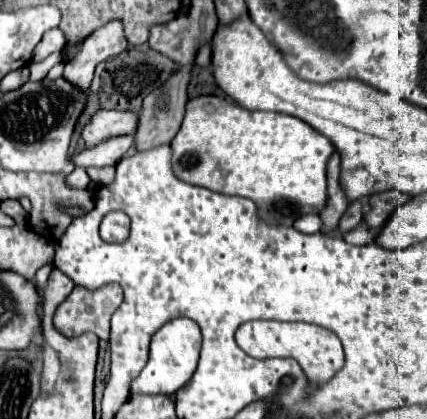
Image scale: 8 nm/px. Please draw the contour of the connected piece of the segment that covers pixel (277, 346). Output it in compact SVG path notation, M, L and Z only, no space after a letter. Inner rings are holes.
M246 321L236 331L236 343L248 355L266 359L266 357L294 357L308 379L314 385L324 383L330 379L342 365L344 365L344 351L340 339L322 327L308 325L308 323L280 323L280 321Z

